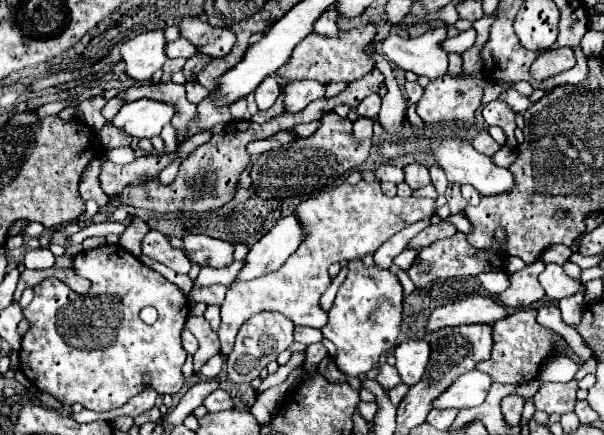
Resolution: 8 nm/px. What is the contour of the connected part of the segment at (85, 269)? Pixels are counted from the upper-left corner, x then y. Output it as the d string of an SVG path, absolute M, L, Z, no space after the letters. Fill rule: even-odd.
M100 245L92 251L76 255L74 271L76 275L90 279L92 287L86 295L74 293L68 285L54 277L34 287L34 299L24 309L24 317L30 321L30 329L22 337L22 347L18 353L20 371L38 391L56 397L64 405L82 403L92 411L112 411L126 405L132 397L146 389L146 375L150 377L150 387L160 395L176 395L184 385L182 365L186 351L182 349L180 333L190 315L188 297L120 245ZM146 305L152 305L158 311L158 321L154 325L146 325L138 317L140 309Z

